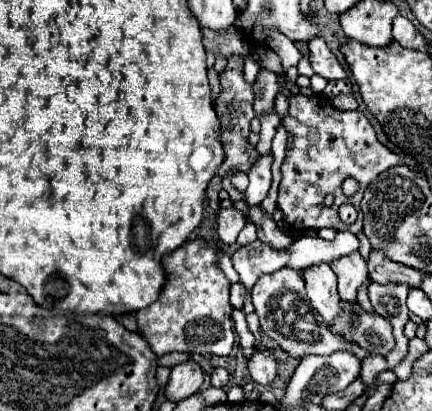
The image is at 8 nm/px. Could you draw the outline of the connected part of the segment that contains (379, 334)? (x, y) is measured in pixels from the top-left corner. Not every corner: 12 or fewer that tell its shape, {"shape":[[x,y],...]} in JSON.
{"shape":[[358,305],[358,327],[352,309],[330,325],[332,333],[358,343],[372,355],[394,349],[392,325],[378,313]]}

